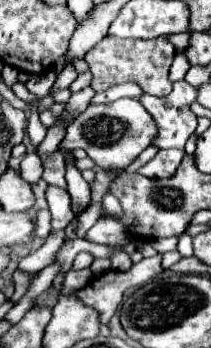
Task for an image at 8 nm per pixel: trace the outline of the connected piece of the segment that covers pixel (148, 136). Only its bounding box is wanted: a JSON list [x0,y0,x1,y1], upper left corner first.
[64,98,154,168]

